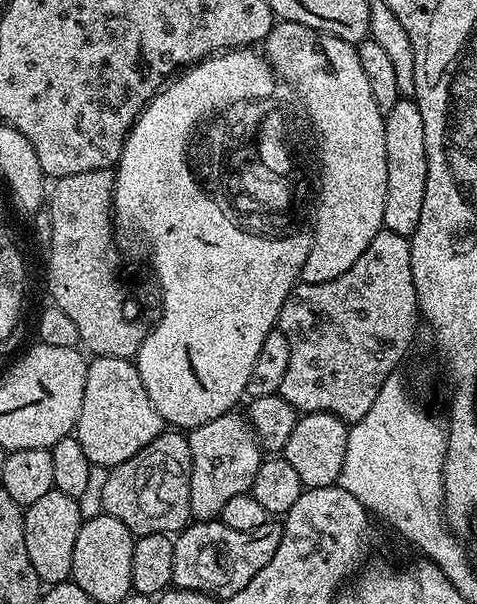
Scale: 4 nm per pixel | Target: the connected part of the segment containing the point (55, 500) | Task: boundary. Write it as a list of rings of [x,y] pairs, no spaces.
[[[53,490],[44,493],[24,511],[24,545],[28,549],[28,561],[36,569],[36,577],[44,585],[65,583],[72,576],[72,553],[76,550],[76,536],[83,525],[78,500],[68,493]]]

